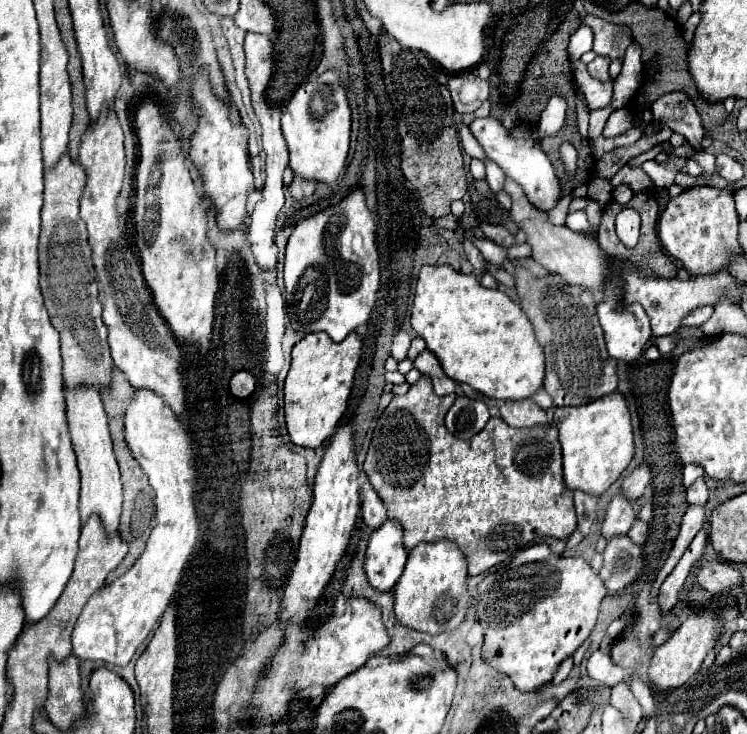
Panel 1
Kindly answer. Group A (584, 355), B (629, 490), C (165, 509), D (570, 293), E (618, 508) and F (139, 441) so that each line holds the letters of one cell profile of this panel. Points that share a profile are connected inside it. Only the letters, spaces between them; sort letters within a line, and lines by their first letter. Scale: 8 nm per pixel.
A D
B
C F
E

